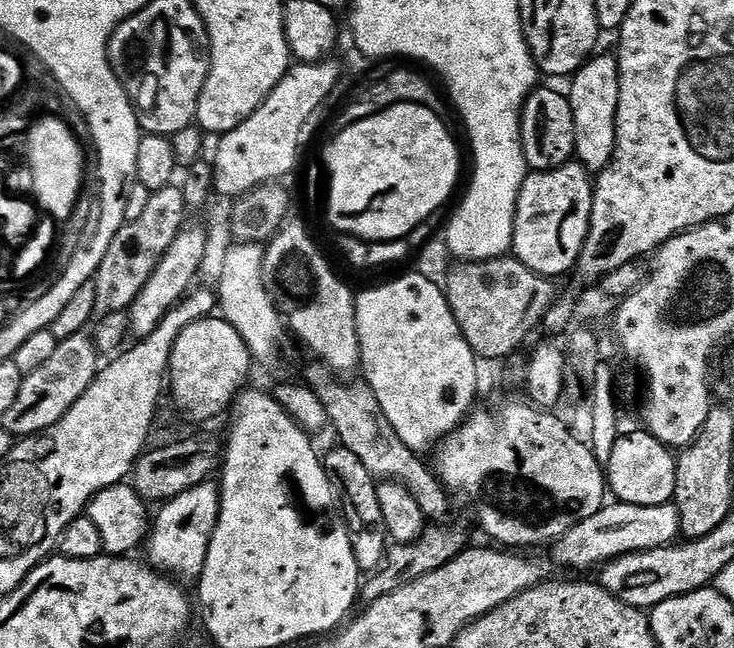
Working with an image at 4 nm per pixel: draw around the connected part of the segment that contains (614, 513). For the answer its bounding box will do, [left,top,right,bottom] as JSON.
[551,502,680,568]

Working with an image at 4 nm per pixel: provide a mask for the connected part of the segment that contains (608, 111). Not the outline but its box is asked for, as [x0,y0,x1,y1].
[566,55,620,174]

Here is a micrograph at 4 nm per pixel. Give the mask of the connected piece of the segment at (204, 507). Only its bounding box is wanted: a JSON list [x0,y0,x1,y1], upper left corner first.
[146,480,220,579]

